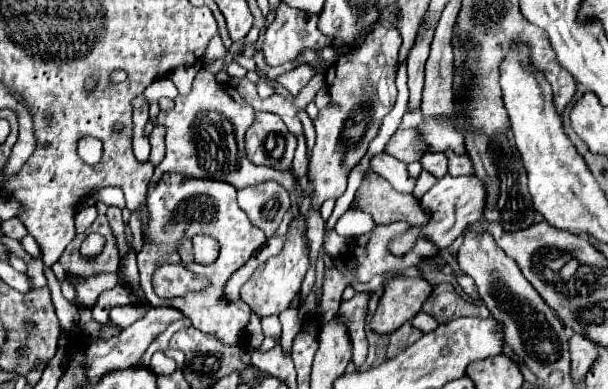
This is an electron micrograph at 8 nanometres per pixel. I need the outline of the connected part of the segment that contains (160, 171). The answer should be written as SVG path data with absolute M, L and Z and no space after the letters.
M201 69L197 75L195 75L195 81L193 81L193 89L191 89L191 93L189 95L179 95L177 99L175 99L175 109L173 111L167 111L167 113L159 113L159 117L157 117L157 121L155 123L159 123L159 125L165 125L167 127L167 135L165 135L165 145L167 145L167 153L165 153L165 159L155 167L155 175L153 175L153 179L151 179L151 183L149 183L149 189L147 189L147 193L151 191L151 189L155 189L155 185L159 183L159 179L165 175L165 173L179 173L179 175L185 175L185 177L195 177L195 179L221 179L221 181L229 181L231 185L235 185L237 189L243 189L243 187L247 187L247 185L255 185L255 183L259 183L259 181L268 181L268 180L275 180L279 181L285 189L288 191L291 191L293 195L295 195L295 203L297 203L297 207L299 207L299 211L303 213L307 217L307 237L309 237L309 241L311 243L310 245L310 253L309 257L311 259L311 267L308 269L305 279L303 280L301 291L300 291L300 297L301 301L303 301L307 295L310 293L314 283L315 283L315 277L316 277L316 271L315 271L315 264L316 260L318 258L319 250L323 244L323 236L324 236L324 228L325 228L325 221L323 221L320 213L314 211L311 207L311 200L310 197L305 197L303 195L303 189L301 189L301 185L299 185L299 181L293 177L293 171L289 169L288 171L279 171L275 170L273 167L267 167L267 165L253 165L249 159L247 159L247 155L245 155L245 131L249 129L249 125L253 123L253 117L255 117L255 111L253 111L253 107L251 105L247 105L245 101L243 101L243 97L241 97L241 93L233 87L233 85L221 85L221 83L217 83L215 81L215 75L213 73L209 73L209 71L205 71L205 69Z

